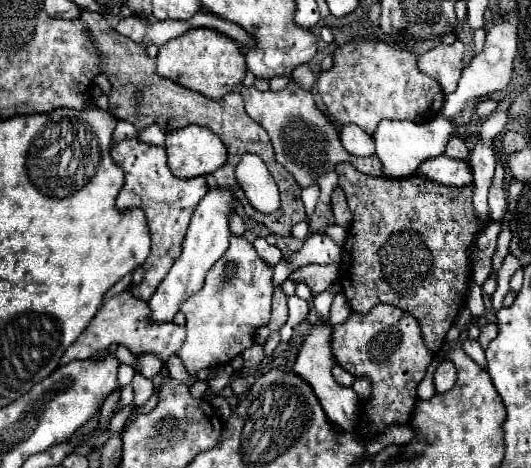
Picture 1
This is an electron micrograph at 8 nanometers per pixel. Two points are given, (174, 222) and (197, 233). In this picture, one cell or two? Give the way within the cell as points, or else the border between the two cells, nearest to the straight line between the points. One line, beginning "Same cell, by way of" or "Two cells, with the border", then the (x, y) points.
Two cells, with the border (172, 265), (181, 255), (182, 241), (186, 236), (192, 215), (194, 215), (194, 209), (196, 209), (198, 203), (206, 194)

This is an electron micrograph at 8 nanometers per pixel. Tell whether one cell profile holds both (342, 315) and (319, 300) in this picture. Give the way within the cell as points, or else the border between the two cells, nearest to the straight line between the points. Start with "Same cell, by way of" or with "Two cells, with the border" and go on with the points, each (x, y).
Two cells, with the border (329, 318), (330, 307), (332, 301), (334, 300), (336, 292)

